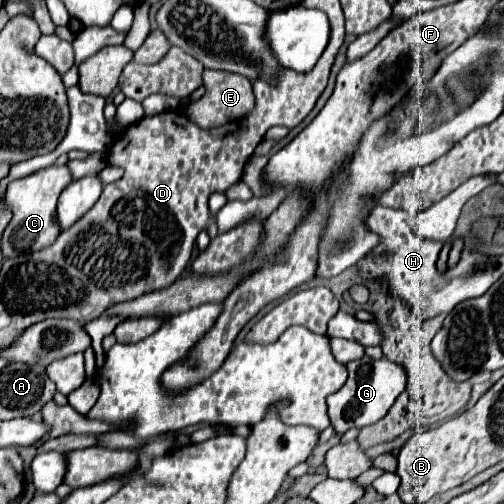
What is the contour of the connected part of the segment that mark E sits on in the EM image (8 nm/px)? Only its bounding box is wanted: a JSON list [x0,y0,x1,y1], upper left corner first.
[187,70,253,128]

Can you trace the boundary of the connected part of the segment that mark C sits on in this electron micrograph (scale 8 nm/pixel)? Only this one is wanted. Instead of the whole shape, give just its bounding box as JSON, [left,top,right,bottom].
[1,166,73,258]

